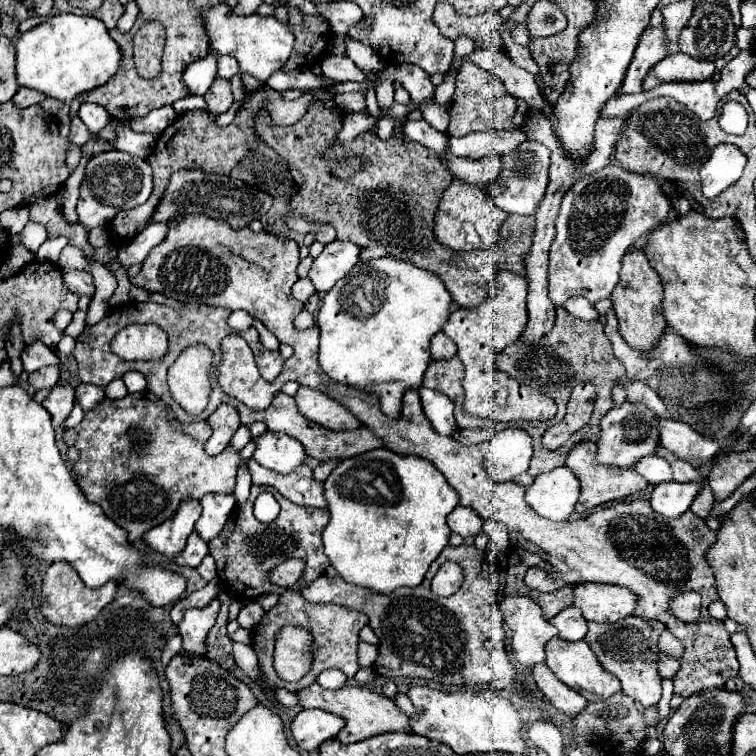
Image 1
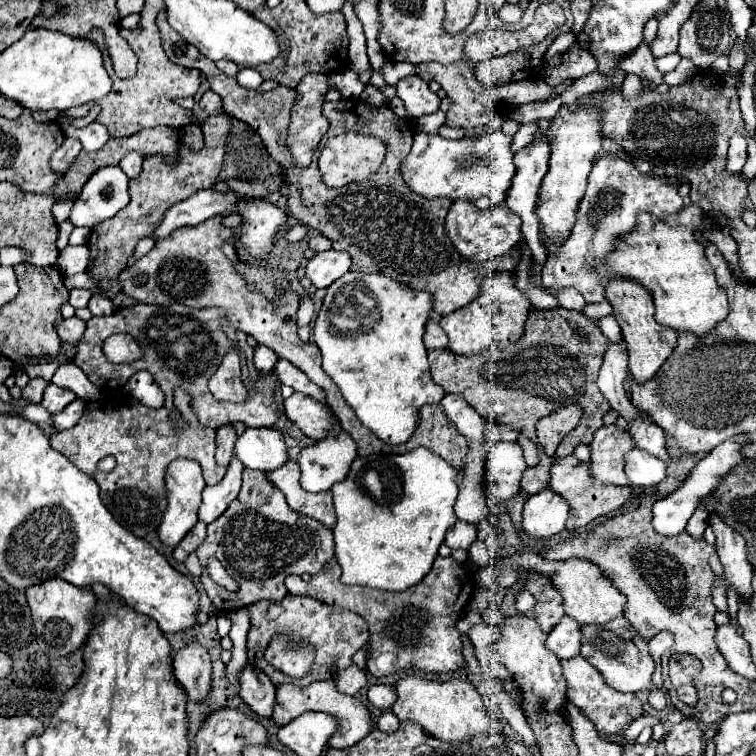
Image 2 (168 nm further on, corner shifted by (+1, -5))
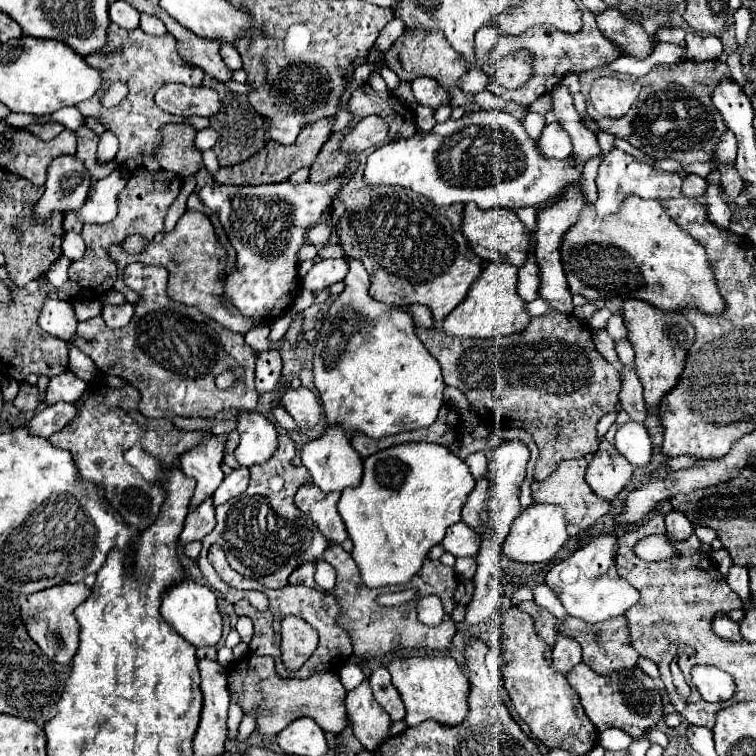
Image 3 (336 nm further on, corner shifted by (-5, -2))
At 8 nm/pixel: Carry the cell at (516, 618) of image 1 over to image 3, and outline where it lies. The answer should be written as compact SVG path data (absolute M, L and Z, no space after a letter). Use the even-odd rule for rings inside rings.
M511 607L503 615L503 677L505 687L519 717L529 725L531 733L549 749L559 747L571 755L587 755L597 745L597 729L589 723L577 693L569 687L567 679L551 669L551 647L535 633L531 615Z

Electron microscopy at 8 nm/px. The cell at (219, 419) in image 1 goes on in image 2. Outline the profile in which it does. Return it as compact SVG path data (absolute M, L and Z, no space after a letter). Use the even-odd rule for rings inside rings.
M233 424L221 426L221 428L217 430L217 452L215 452L215 460L217 460L221 466L227 466L227 464L229 464L229 460L231 460L231 456L233 456L235 440L237 440L237 434L235 434Z

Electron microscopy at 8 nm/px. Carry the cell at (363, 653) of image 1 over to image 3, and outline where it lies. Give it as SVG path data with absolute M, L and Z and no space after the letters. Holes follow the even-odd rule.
M367 679L355 691L347 693L345 707L347 719L353 727L353 735L365 749L375 751L389 737L391 719L383 711L383 707L375 703Z

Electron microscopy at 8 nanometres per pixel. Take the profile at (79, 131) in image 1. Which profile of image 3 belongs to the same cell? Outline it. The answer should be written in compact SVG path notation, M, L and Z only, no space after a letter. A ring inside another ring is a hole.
M61 155L53 159L47 171L45 193L35 203L27 221L49 223L53 213L61 213L65 217L71 211L79 211L85 203L89 187L91 177L75 155Z

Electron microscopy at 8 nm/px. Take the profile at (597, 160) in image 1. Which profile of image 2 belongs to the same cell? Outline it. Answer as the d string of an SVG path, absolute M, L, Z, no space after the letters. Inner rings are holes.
M627 74L625 82L623 82L623 86L621 86L621 96L623 96L623 100L635 100L637 94L641 94L641 90L643 90L641 80L639 80L635 74Z

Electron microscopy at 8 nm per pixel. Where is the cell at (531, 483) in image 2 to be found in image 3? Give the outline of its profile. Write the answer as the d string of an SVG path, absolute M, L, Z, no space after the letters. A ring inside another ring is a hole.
M545 313L529 321L525 331L509 337L497 339L461 339L449 337L441 327L419 327L417 337L429 349L429 353L439 361L443 369L445 385L457 387L467 399L477 417L489 425L505 425L505 427L519 427L531 433L535 445L539 447L539 457L535 463L533 479L543 481L555 469L559 461L585 457L587 453L595 453L599 447L597 441L597 423L599 419L613 411L617 405L617 393L621 387L619 373L605 357L595 349L591 339L591 327L567 313Z

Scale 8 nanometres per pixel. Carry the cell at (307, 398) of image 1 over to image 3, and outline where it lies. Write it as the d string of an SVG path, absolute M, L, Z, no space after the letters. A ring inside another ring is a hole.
M287 387L279 399L279 403L285 407L285 411L295 419L295 423L301 429L311 429L321 419L321 405L315 393L307 387L291 389Z

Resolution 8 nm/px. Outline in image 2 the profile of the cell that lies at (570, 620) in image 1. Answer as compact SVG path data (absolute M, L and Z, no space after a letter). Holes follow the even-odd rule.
M561 618L561 622L549 632L547 648L559 658L573 658L579 654L581 626L573 618Z

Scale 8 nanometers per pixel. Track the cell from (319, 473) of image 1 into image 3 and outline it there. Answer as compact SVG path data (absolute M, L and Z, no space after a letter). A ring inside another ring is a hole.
M333 427L333 431L325 431L319 439L309 441L303 449L301 449L301 461L303 465L309 469L311 477L313 477L313 485L317 485L321 491L329 493L329 491L343 491L347 487L357 487L363 475L363 463L359 453L351 447L351 441L347 439L343 429Z

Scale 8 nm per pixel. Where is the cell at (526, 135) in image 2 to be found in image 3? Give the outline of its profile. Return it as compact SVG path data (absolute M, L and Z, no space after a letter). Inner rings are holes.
M529 113L529 115L525 117L525 121L523 121L523 127L527 129L529 137L537 141L537 139L541 137L543 127L545 127L545 117L543 117L543 115L539 115L539 113Z

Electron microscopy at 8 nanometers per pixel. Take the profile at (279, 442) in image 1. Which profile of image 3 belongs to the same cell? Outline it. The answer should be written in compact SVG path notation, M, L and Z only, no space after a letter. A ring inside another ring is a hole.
M245 411L245 415L237 415L237 433L239 433L239 445L235 449L235 459L239 465L255 465L255 463L265 463L277 449L277 429L275 425L261 413L257 411Z

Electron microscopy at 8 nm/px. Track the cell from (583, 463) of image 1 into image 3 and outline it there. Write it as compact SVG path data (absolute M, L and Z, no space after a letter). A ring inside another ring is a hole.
M585 459L563 461L563 463L559 463L559 467L555 469L555 473L551 477L547 477L545 481L533 481L531 483L531 497L533 497L535 503L551 503L551 505L563 507L565 521L567 521L567 533L569 535L575 535L579 531L589 529L611 507L611 503L599 499L589 489L589 485L585 483L585 469L587 469L587 461Z

